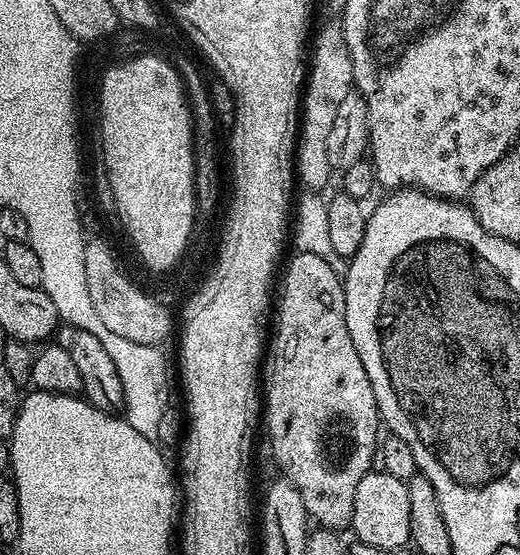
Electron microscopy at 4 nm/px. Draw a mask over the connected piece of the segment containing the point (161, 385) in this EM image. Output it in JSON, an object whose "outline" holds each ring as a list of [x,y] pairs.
{"outline":[[[84,248],[76,249],[38,249],[40,267],[44,267],[44,279],[41,289],[56,303],[59,318],[65,324],[80,327],[80,331],[89,331],[100,339],[104,351],[108,351],[112,363],[116,363],[116,375],[120,375],[120,387],[124,387],[124,416],[126,421],[140,431],[140,435],[154,439],[160,415],[171,408],[170,381],[166,378],[166,361],[162,358],[162,349],[157,345],[132,343],[132,339],[123,339],[116,331],[108,331],[100,320],[96,307],[92,307],[92,295],[88,295],[88,279],[84,275]]]}

